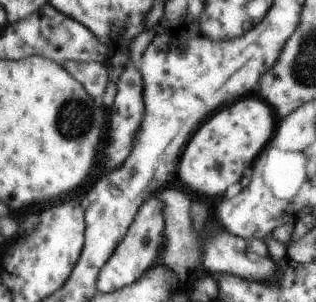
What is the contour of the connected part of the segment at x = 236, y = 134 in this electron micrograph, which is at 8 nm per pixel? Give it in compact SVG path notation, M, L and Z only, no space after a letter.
M243 98L225 106L209 118L189 140L179 162L179 180L193 192L203 196L223 197L223 192L241 180L243 170L259 156L275 132L275 118L271 108L259 98Z

